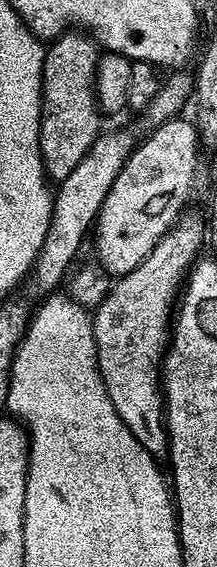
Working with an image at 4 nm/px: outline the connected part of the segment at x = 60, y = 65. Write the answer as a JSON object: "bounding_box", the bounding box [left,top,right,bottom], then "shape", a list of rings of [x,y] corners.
{"bounding_box":[39,29,101,181],"shape":[[[79,29],[68,30],[46,48],[43,56],[43,120],[41,121],[41,133],[39,134],[39,152],[43,157],[43,164],[47,170],[48,180],[61,181],[65,177],[69,177],[69,173],[73,173],[73,169],[77,169],[77,165],[81,165],[81,159],[93,149],[93,145],[99,139],[101,134],[101,128],[99,128],[101,110],[99,106],[99,97],[96,95],[96,71],[98,69],[100,58],[101,48],[99,44],[95,42],[90,34],[84,33]]]}

